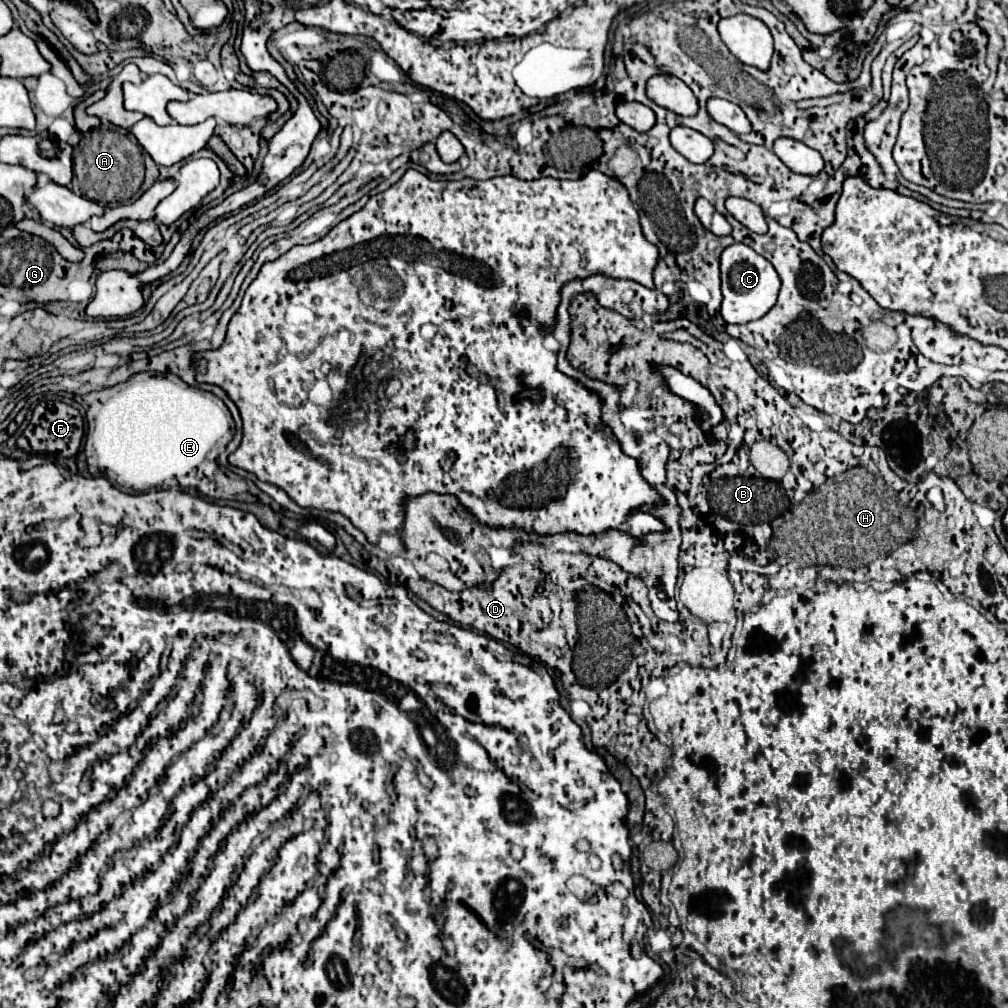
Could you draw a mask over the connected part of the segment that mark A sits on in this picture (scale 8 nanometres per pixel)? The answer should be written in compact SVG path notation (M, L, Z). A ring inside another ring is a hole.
M103 127L91 133L85 133L85 137L81 139L73 155L73 171L79 179L79 184L74 177L71 182L72 190L78 195L83 193L87 199L97 201L101 205L129 203L133 195L139 191L139 187L141 191L147 191L159 179L159 167L149 157L149 153L145 153L145 165L143 165L143 149L141 149L141 165L139 165L139 143L133 133L111 131ZM143 175L145 175L145 181L143 181Z

